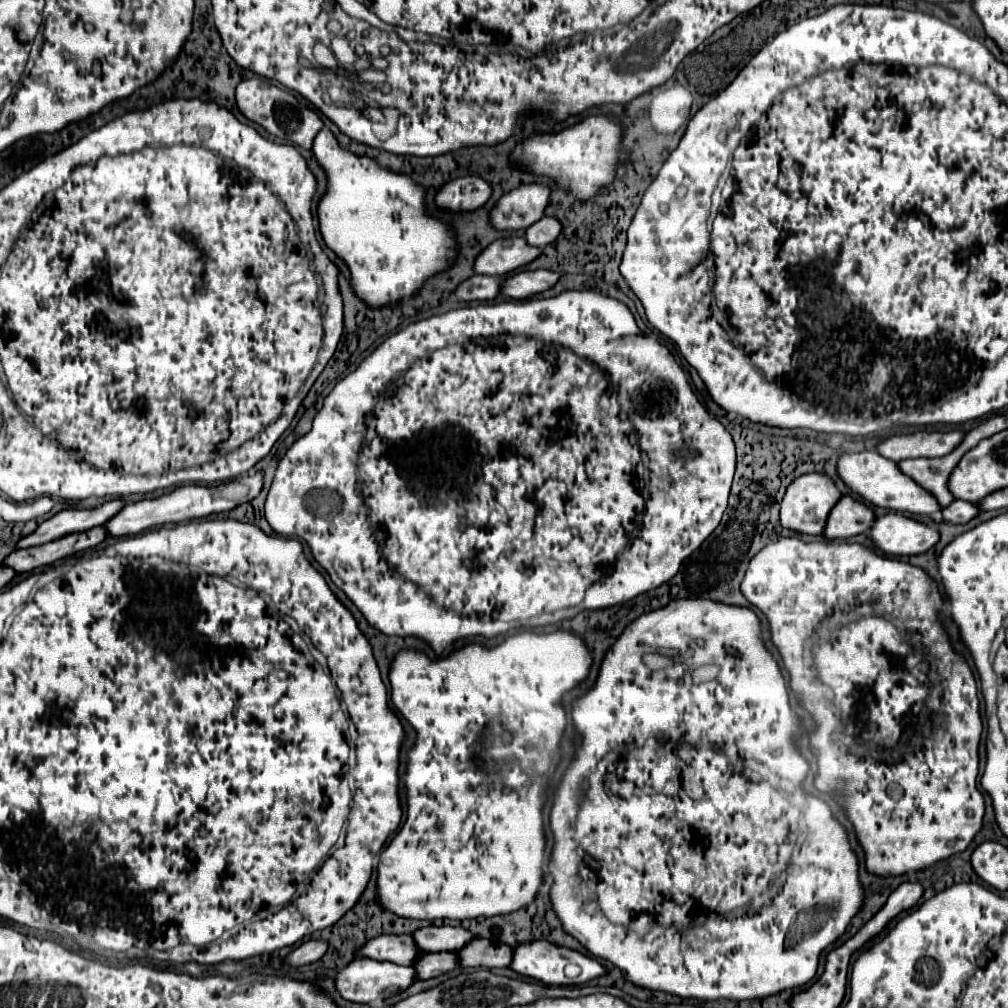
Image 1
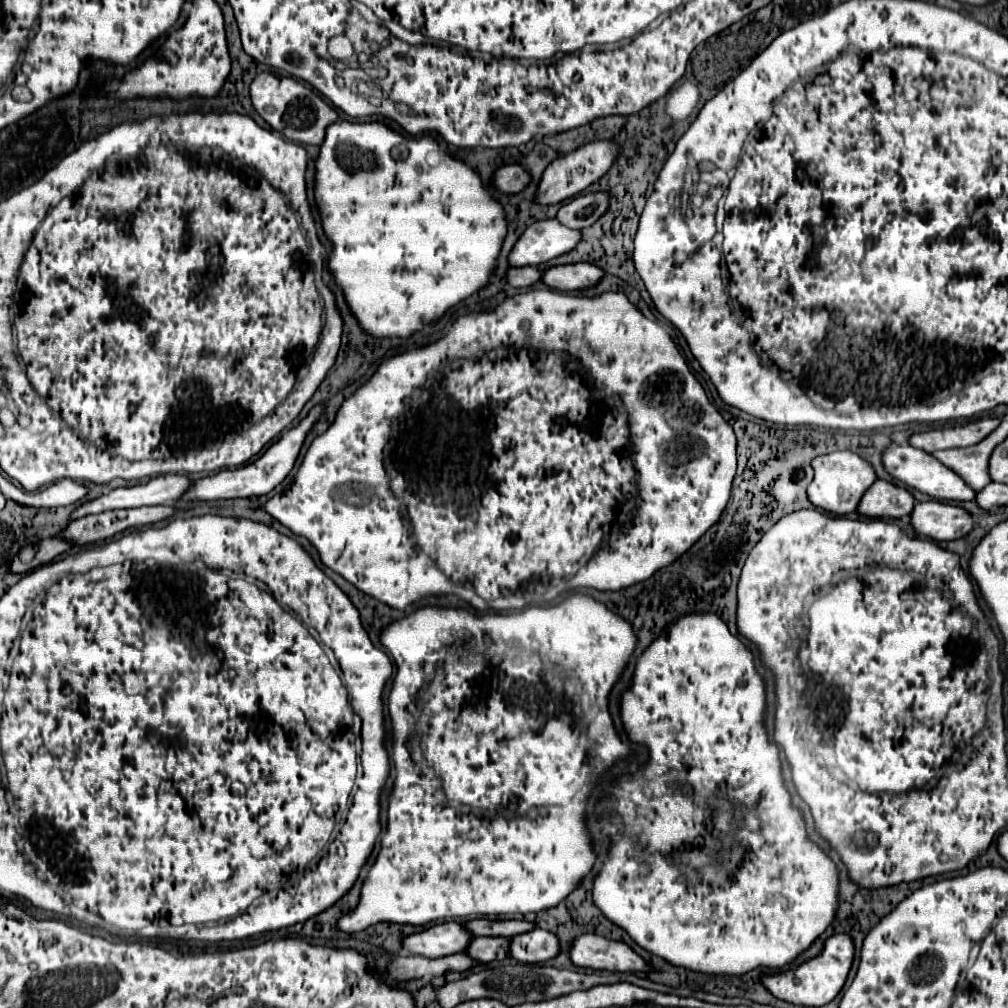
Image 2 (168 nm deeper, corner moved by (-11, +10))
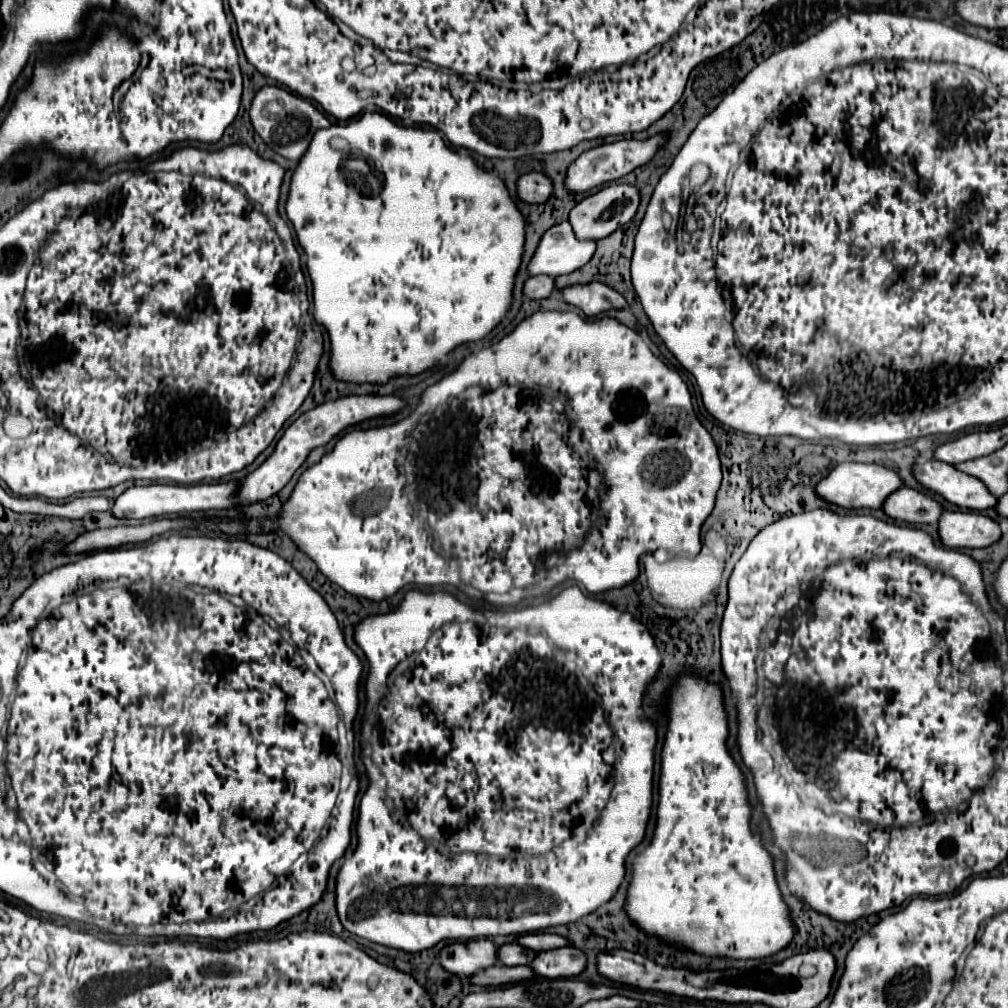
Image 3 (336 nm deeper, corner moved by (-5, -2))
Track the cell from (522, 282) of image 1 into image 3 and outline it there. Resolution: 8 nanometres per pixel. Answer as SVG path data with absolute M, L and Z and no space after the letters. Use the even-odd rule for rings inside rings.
M589 282L589 284L575 284L559 290L561 300L569 302L577 308L581 308L587 316L595 316L605 310L623 308L625 298L601 282Z

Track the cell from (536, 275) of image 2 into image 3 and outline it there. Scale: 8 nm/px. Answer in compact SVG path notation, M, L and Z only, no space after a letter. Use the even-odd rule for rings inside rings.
M531 276L523 284L523 294L527 298L535 298L535 300L551 296L553 290L555 290L555 286L553 286L553 278L551 276Z

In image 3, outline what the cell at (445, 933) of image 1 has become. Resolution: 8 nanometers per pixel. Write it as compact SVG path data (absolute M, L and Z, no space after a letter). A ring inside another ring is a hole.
M537 932L537 934L523 934L517 938L517 944L519 946L525 946L529 950L551 950L551 948L561 948L567 942L567 938L563 936L557 936L557 934L547 934L547 932Z

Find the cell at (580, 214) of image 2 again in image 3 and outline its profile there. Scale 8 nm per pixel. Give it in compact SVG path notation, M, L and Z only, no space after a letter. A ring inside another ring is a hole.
M629 184L607 186L599 192L595 192L595 194L585 196L579 204L575 204L573 210L569 212L569 224L571 224L577 238L581 238L581 240L599 240L599 238L605 238L611 232L615 232L625 222L629 222L635 216L637 206L639 206L637 188L633 188Z

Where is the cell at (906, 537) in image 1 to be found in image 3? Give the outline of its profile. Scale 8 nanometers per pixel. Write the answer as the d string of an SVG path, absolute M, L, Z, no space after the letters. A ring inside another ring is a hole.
M943 512L937 522L941 544L947 548L985 548L999 540L997 522L975 512Z

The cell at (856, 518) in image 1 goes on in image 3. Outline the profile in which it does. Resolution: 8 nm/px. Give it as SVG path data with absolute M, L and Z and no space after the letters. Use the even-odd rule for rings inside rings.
M899 488L883 502L883 512L905 524L935 524L943 512L941 504L913 488Z

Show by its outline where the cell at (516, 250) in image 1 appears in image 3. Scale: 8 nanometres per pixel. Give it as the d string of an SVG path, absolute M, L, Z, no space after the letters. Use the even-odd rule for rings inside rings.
M561 222L543 234L527 266L527 272L529 276L569 274L587 264L593 252L595 252L593 240L577 240L569 222Z

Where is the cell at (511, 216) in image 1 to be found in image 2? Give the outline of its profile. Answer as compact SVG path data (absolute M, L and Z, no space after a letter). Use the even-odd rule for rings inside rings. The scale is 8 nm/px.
M593 140L589 144L583 144L577 150L573 150L571 154L561 156L561 158L557 158L555 162L551 162L547 166L545 176L541 178L541 184L539 184L535 200L539 204L559 204L559 202L565 202L569 198L573 198L575 194L587 190L599 178L603 178L613 164L615 164L615 150L611 150L611 142Z

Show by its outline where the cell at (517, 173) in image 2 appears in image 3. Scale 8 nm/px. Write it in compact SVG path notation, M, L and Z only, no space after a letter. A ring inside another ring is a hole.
M537 172L523 174L517 180L517 196L529 204L545 202L551 196L551 190L553 190L551 180L543 174L537 174Z

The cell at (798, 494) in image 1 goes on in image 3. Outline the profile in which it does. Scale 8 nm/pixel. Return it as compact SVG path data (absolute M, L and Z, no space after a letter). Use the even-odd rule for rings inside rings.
M843 462L835 464L825 478L821 478L815 484L815 494L827 502L835 504L841 508L871 508L877 510L881 508L883 500L887 498L889 492L901 488L901 480L895 472L879 466L879 464L853 464L853 462Z

